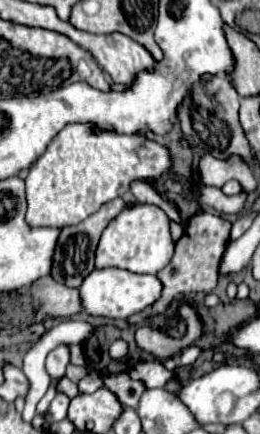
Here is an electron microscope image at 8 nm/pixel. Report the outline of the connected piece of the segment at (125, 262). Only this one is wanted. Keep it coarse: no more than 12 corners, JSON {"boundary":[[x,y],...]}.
{"boundary":[[155,205],[117,215],[97,269],[157,275],[173,257],[169,217]]}

